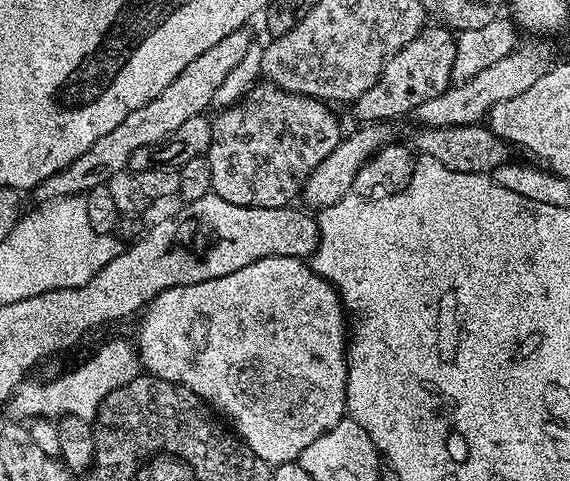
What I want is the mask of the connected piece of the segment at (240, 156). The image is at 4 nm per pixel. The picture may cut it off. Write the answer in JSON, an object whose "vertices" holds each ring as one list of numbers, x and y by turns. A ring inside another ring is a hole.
{"vertices":[[259,82,247,92,245,98,218,113,211,120,211,141,207,151,207,161,211,171,211,191,233,202,233,206,250,208,285,208,291,200,303,191,307,176,333,150,337,150,341,139,339,120,330,112,328,105,311,96,298,96,295,92,286,92,270,82]]}

